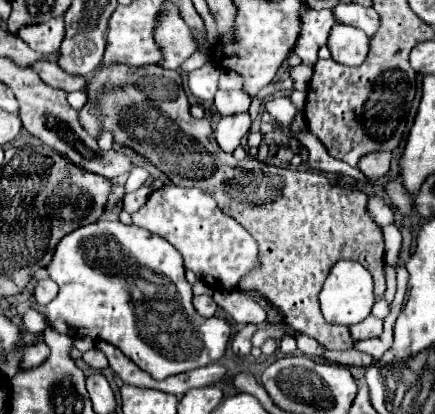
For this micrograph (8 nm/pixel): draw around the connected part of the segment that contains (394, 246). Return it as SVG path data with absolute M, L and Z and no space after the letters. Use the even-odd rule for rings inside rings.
M388 224L382 228L382 234L384 234L384 242L386 242L386 264L394 266L398 262L398 252L400 252L400 246L402 246L402 236L400 236L400 230L394 226L394 224Z

